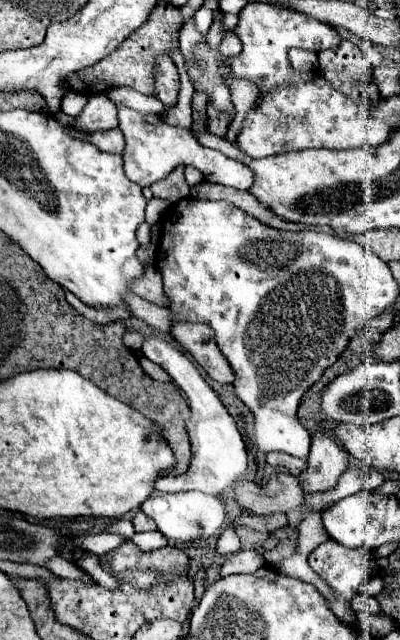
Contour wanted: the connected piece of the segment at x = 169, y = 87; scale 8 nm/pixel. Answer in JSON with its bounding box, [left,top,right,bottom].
[155,54,179,108]

